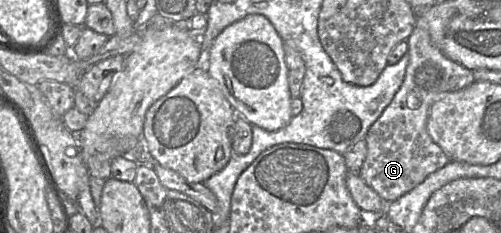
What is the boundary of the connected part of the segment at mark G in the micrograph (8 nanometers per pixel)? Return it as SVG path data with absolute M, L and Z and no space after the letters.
M416 21L406 41L409 63L403 83L391 103L369 128L364 138L366 158L358 172L360 178L385 202L393 202L410 192L450 161L427 132L428 113L435 101L475 81L470 69L449 59L434 44L423 21Z

